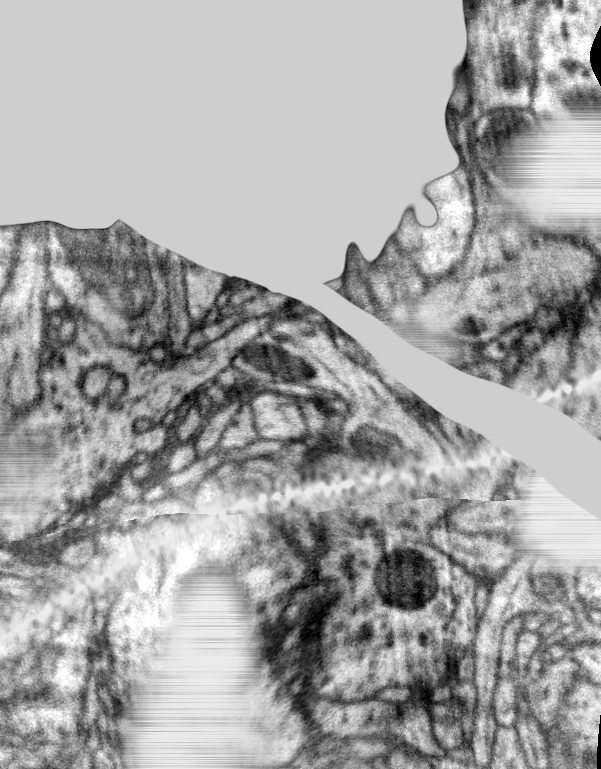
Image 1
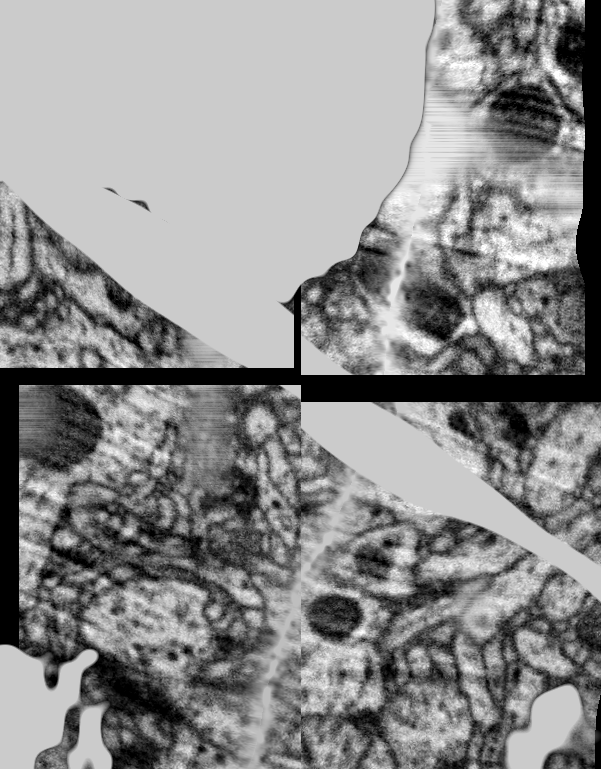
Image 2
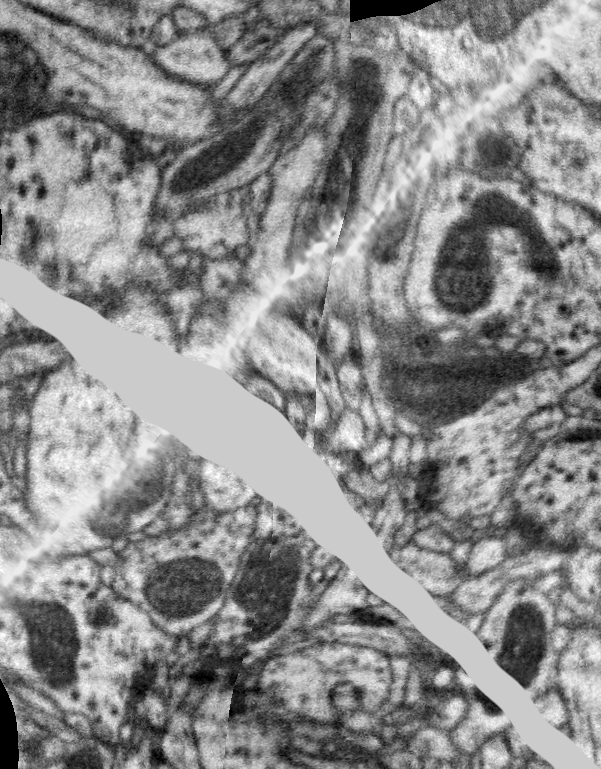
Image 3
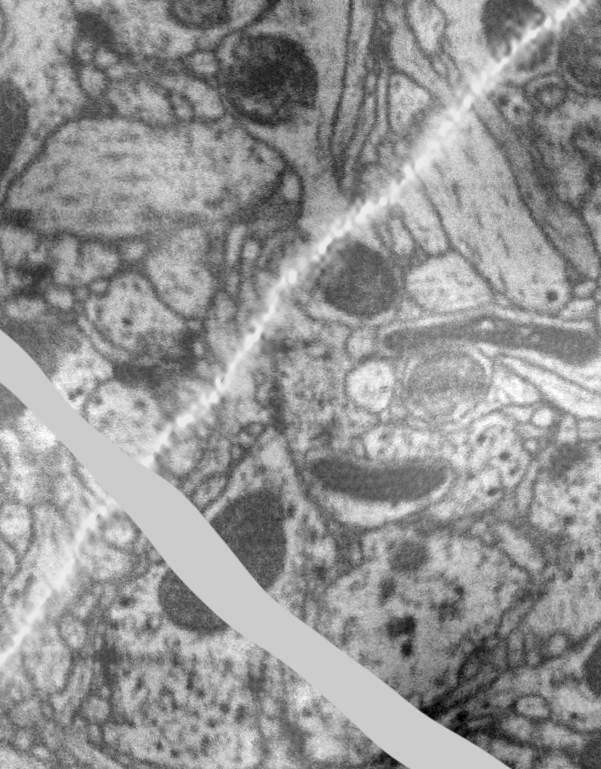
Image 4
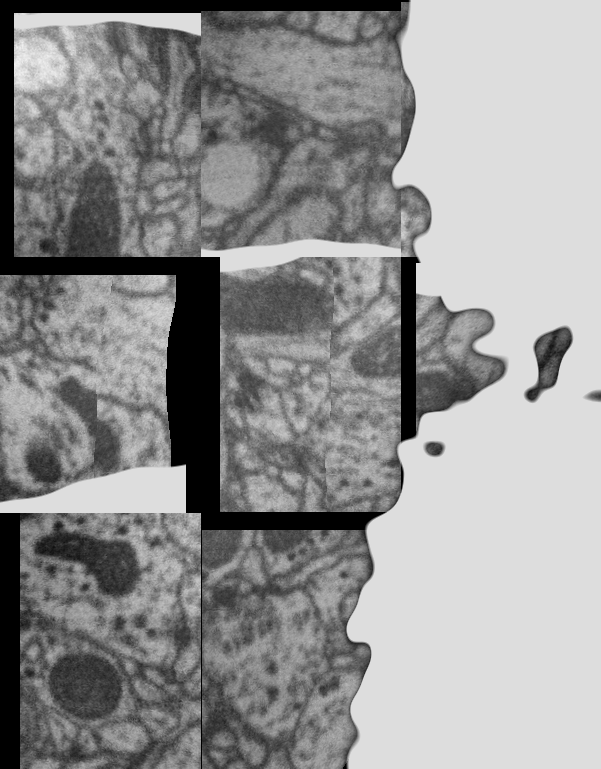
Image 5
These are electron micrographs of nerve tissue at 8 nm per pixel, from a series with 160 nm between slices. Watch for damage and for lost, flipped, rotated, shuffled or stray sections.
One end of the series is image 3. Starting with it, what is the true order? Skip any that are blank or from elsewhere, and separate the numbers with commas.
3, 5, 4, 1, 2

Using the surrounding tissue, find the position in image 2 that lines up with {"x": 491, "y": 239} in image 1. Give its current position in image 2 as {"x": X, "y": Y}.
{"x": 488, "y": 215}

